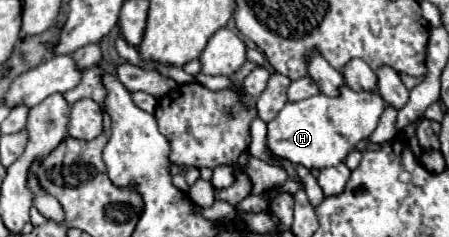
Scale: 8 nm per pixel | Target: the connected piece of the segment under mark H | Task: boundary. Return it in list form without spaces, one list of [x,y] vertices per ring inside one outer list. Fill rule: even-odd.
[[[341,86],[339,96],[317,94],[299,102],[287,102],[277,118],[267,124],[267,148],[279,158],[303,164],[309,170],[339,164],[357,142],[367,140],[373,134],[385,106],[379,92],[355,92],[349,86]]]

